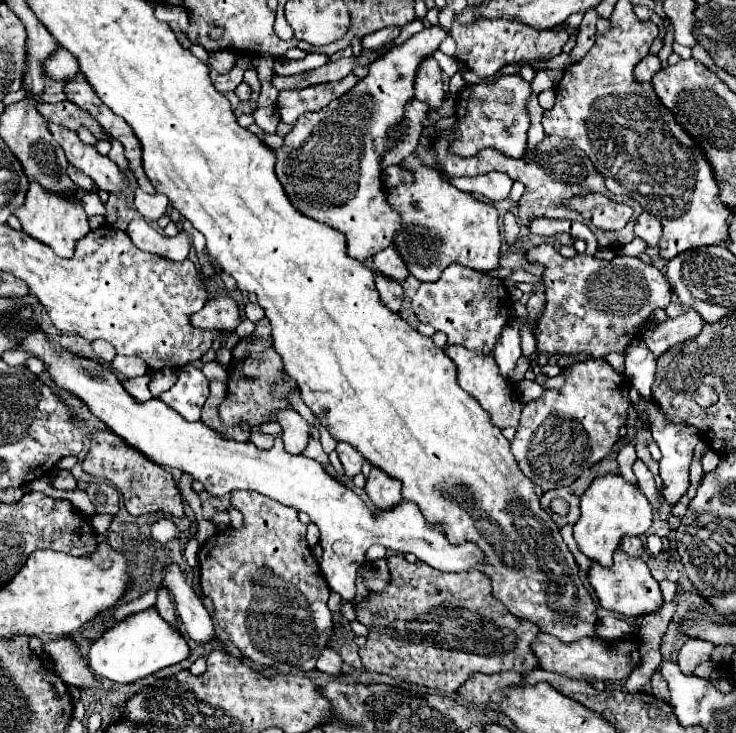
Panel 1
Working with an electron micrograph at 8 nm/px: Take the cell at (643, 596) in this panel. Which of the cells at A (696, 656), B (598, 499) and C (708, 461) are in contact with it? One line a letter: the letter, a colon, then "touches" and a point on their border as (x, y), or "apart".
A: apart
B: touches (608, 566)
C: apart

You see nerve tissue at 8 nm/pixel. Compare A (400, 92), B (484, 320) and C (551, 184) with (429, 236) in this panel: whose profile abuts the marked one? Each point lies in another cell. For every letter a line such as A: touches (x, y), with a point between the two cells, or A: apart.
A: touches (396, 211)
B: touches (460, 265)
C: touches (441, 171)

